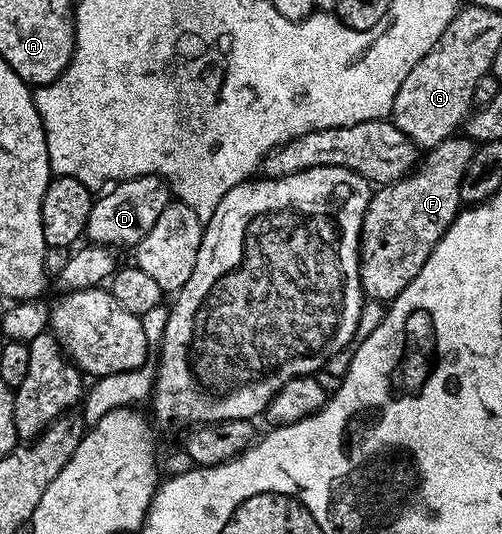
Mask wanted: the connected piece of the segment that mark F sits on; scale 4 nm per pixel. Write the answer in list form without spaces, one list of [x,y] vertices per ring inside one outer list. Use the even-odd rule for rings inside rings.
[[[454,136],[443,140],[439,145],[424,151],[423,157],[409,171],[407,177],[372,191],[361,225],[359,276],[361,290],[366,299],[388,304],[395,296],[399,296],[399,292],[403,292],[403,288],[407,288],[407,284],[411,284],[411,280],[415,280],[415,276],[419,276],[419,268],[427,264],[435,244],[439,244],[446,228],[457,219],[462,209],[461,185],[463,176],[473,159],[474,149],[475,143],[471,138]]]

